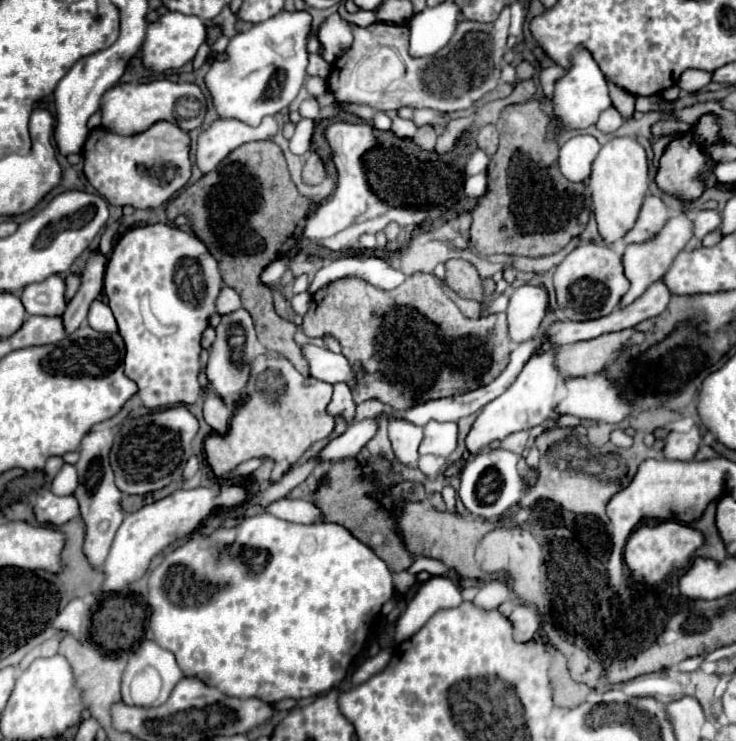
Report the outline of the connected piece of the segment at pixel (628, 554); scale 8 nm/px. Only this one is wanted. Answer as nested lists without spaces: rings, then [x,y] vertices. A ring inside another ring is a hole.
[[[665,521],[655,527],[639,527],[625,545],[625,563],[629,565],[635,579],[643,579],[651,585],[659,585],[667,575],[677,573],[689,565],[689,559],[693,557],[695,549],[703,545],[703,535],[689,527],[689,525],[677,525],[675,521]]]

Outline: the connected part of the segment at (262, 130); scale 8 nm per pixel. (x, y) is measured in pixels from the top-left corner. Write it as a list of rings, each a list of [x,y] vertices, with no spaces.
[[[265,117],[257,127],[249,127],[237,119],[219,119],[213,121],[197,139],[195,163],[201,173],[213,171],[233,149],[249,141],[271,139],[281,129],[275,117]]]

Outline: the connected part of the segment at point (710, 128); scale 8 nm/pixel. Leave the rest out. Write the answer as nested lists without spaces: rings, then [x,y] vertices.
[[[705,115],[705,117],[701,117],[701,121],[695,125],[695,133],[699,133],[699,137],[703,139],[703,145],[709,145],[709,143],[713,143],[715,139],[719,139],[717,137],[717,123],[715,123],[715,117],[713,115]]]

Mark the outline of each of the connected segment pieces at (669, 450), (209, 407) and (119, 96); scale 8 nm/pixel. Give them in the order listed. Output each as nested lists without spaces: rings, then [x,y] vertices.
[[[693,427],[687,433],[671,431],[665,439],[665,457],[671,461],[691,461],[695,459],[699,443],[701,443],[701,433],[697,427]]]
[[[209,391],[207,397],[205,397],[203,415],[205,415],[205,421],[213,427],[215,433],[227,431],[229,419],[231,419],[231,409],[225,405],[225,401],[215,391]]]
[[[167,79],[151,81],[151,83],[119,83],[111,87],[101,101],[101,125],[109,133],[117,133],[123,137],[131,137],[147,131],[157,121],[169,121],[181,127],[183,131],[191,131],[201,127],[207,103],[203,91],[195,83],[173,83]]]

